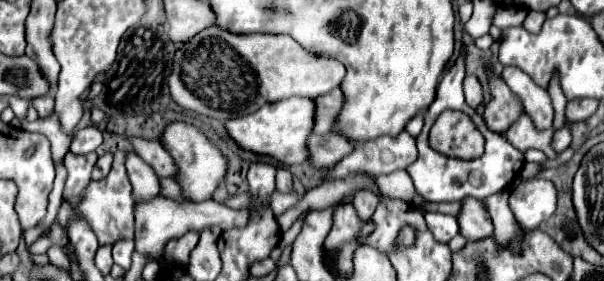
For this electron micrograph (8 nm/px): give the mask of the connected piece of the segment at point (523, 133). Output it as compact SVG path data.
M522 115L506 133L508 133L506 139L520 151L526 151L526 149L534 147L534 149L542 149L548 155L548 159L556 159L558 157L558 153L550 145L554 129L538 131L528 115Z

